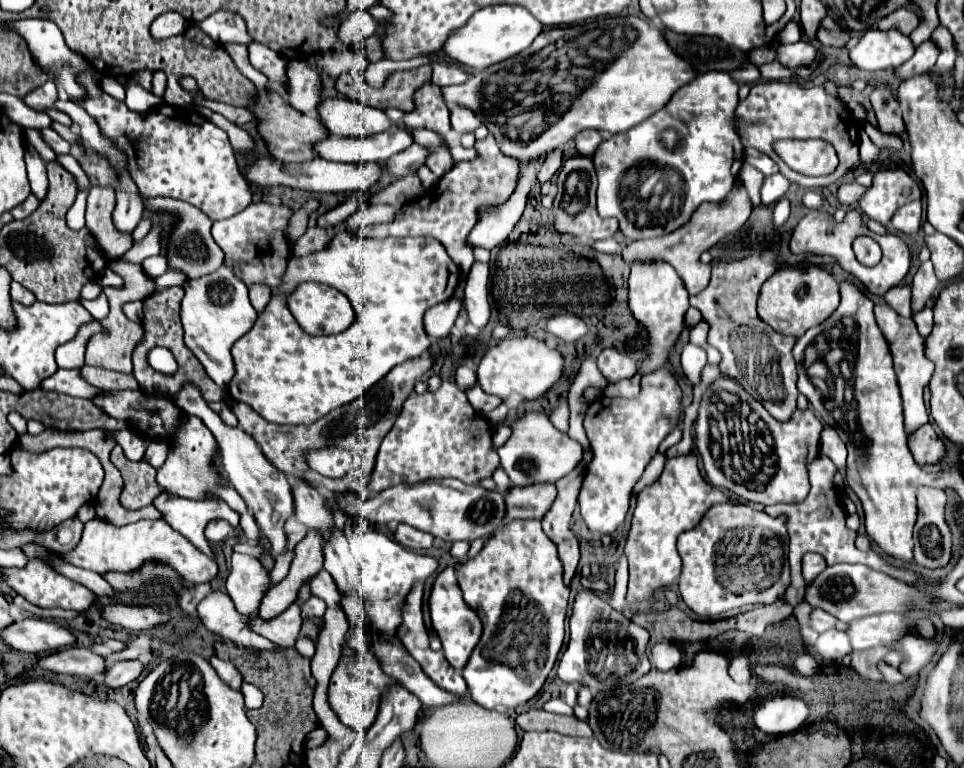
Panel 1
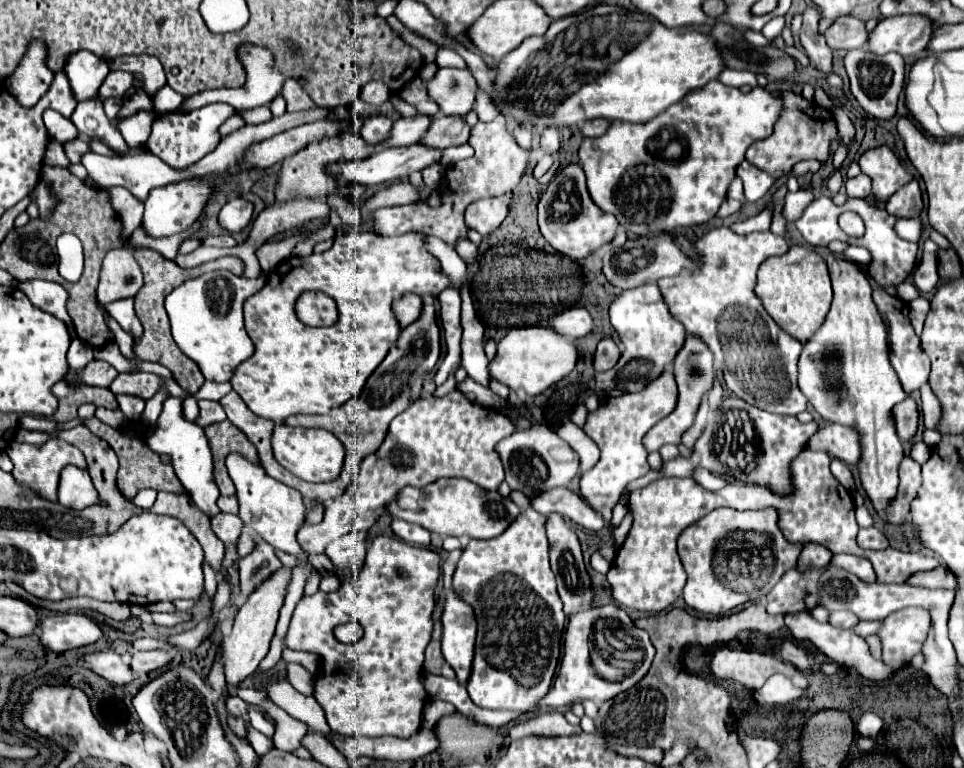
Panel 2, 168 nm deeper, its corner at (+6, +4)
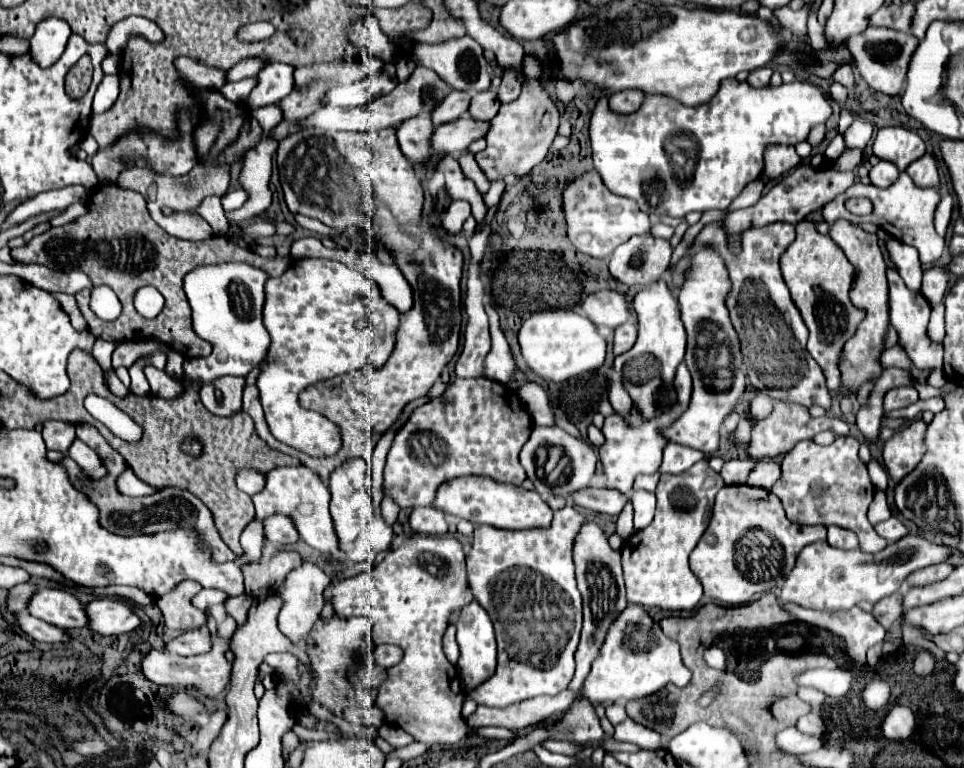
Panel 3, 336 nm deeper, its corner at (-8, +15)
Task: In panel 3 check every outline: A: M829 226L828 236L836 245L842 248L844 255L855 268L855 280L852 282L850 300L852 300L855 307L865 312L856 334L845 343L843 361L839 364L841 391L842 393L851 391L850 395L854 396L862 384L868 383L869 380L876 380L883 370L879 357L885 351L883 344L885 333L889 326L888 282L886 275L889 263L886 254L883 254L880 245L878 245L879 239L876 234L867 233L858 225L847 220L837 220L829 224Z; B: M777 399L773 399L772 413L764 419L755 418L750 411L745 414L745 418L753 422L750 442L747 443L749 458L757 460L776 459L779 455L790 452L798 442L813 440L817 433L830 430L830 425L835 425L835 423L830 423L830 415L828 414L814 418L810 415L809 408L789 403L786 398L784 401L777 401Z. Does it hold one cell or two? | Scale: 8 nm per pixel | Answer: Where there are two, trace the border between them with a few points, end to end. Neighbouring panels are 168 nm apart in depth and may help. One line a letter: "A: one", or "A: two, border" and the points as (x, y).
A: one
B: one

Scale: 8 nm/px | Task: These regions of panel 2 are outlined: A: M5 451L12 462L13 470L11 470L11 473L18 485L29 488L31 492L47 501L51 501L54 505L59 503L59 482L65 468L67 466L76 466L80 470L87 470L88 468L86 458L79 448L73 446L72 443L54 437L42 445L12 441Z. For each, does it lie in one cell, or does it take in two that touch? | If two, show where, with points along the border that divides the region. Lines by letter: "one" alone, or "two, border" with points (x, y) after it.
A: one

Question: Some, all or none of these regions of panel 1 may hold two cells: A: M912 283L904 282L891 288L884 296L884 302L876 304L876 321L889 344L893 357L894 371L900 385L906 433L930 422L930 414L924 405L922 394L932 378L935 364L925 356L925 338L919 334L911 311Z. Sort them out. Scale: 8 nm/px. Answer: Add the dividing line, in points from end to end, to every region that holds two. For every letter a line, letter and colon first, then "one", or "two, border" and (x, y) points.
A: two, border (884, 301), (901, 315), (910, 318)

